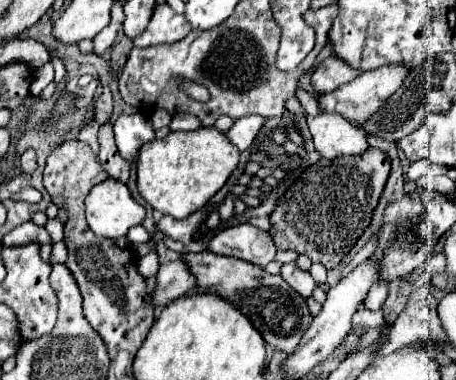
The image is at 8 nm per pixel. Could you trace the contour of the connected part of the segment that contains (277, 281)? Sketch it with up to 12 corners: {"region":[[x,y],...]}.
{"region":[[209,251],[181,257],[197,293],[235,305],[293,353],[311,317],[281,275]]}

